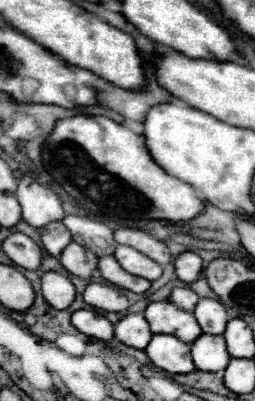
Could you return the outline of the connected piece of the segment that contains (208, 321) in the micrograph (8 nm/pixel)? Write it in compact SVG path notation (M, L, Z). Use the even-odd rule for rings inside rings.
M211 298L199 300L193 314L205 334L223 334L225 324L229 322L225 306L219 300L211 300Z

